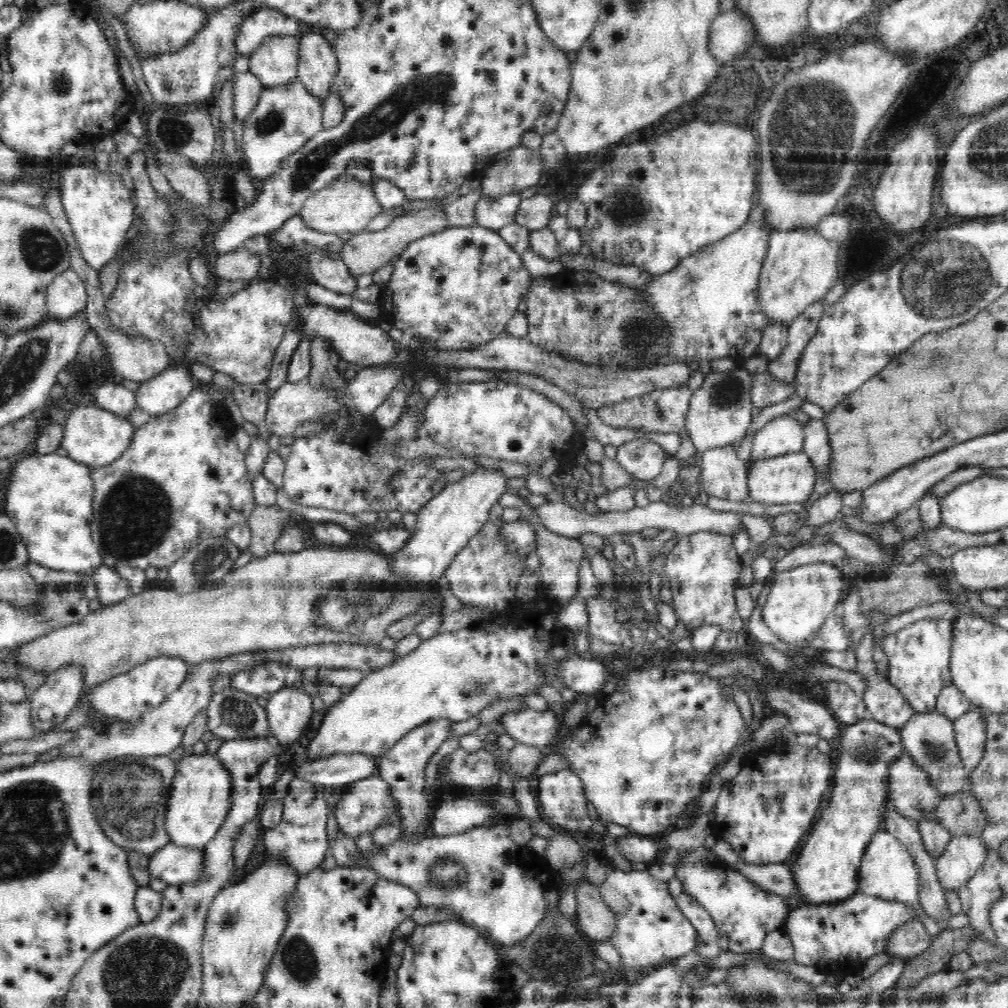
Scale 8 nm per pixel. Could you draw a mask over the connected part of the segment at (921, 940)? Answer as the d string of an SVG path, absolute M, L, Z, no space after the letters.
M917 916L910 922L904 922L898 930L889 936L885 954L911 959L928 950L931 944L932 939L928 935L928 930Z

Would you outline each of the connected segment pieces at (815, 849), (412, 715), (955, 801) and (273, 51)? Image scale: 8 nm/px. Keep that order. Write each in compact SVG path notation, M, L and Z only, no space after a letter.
M860 720L846 725L841 730L840 753L838 762L833 765L833 787L830 800L822 810L822 816L814 824L810 834L804 839L798 850L798 858L792 867L796 885L798 885L797 900L799 904L817 905L820 903L835 903L850 898L858 892L860 864L872 836L882 828L886 804L889 798L890 765L904 754L900 741L900 731L876 720Z
M546 614L539 621L540 627L506 623L496 631L486 631L480 624L462 626L454 631L441 629L436 636L424 640L422 646L398 658L394 664L378 672L367 673L352 692L344 695L334 707L328 708L318 719L321 724L306 754L312 757L312 761L340 753L366 753L379 759L404 735L426 722L435 719L462 722L478 717L482 710L497 700L522 701L526 696L538 694L538 690L546 685L544 668L551 658L549 650L559 643L555 639L556 632L551 631L557 626L557 614Z
M964 789L962 793L943 796L934 810L933 820L944 825L952 837L980 835L988 824L980 801L970 789Z
M290 35L268 37L249 56L250 72L256 75L262 88L285 87L298 76L299 39Z

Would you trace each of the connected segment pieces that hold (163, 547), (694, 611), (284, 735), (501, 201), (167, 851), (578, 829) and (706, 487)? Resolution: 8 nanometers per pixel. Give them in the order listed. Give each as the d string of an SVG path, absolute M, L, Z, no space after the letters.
M196 388L175 409L138 427L128 449L115 461L90 470L94 485L91 537L104 564L115 569L168 568L201 540L225 535L235 524L247 522L257 504L245 454L233 441L235 430L228 422L225 401L214 402L211 391Z
M700 530L687 536L678 536L667 548L664 567L678 620L692 631L702 625L722 625L722 630L734 632L743 628L733 590L743 565L731 535Z
M284 688L270 694L265 710L269 735L272 736L278 747L294 743L304 728L317 718L313 711L313 697L302 689Z
M520 193L504 194L492 199L482 197L476 204L475 224L498 231L508 224L515 223L520 204Z
M170 841L149 856L148 869L152 878L168 885L194 883L204 872L204 848L190 849Z
M568 769L558 770L552 774L544 774L538 778L538 794L540 800L540 818L548 826L571 833L588 833L592 819L586 813L586 796L581 779Z
M733 444L720 446L706 450L698 456L700 476L697 478L697 487L702 488L707 495L734 501L752 501L749 498L748 490L748 469L747 465L738 458L737 450Z

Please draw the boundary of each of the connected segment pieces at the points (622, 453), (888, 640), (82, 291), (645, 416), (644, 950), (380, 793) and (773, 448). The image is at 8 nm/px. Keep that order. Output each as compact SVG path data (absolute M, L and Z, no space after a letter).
M634 439L617 447L615 459L640 482L647 483L661 473L668 454L651 440Z
M924 618L907 625L896 634L884 636L875 642L875 646L882 647L882 653L888 657L890 683L900 690L916 713L934 712L940 692L945 687L953 685L952 626L952 620Z
M68 267L47 286L48 318L65 319L87 306L88 294L84 281Z
M687 385L656 389L634 398L600 407L596 411L600 420L608 426L644 429L646 433L672 432L681 436L686 430L686 412L688 412L692 394L692 390L688 389Z
M608 869L606 879L599 887L599 891L602 900L615 914L616 930L611 934L609 943L620 953L620 962L626 970L649 971L662 961L678 958L680 955L685 955L690 950L695 949L696 929L677 907L675 898L668 891L667 883L652 877L648 870L632 869L629 872L624 872L619 869Z
M379 775L356 780L342 791L335 806L334 816L339 826L339 832L354 839L360 834L372 833L378 826L390 824L390 818L396 812L396 804L389 783Z
M790 414L770 419L754 434L749 465L757 464L758 459L802 452L804 439L802 423Z

